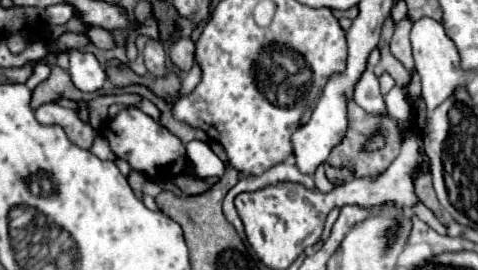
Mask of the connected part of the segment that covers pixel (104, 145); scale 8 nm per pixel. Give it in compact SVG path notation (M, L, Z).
M99 131L95 133L95 141L93 141L93 147L91 147L91 153L97 155L99 159L111 159L111 161L115 159L115 153L111 151L109 143L105 141L105 137L101 137Z

